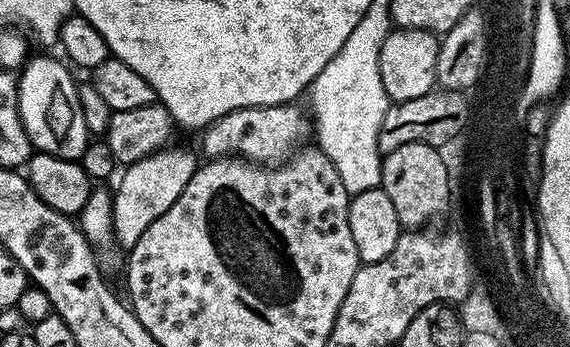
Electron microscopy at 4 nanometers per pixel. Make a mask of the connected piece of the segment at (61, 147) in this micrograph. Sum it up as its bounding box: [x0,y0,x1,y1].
[16,56,90,160]

